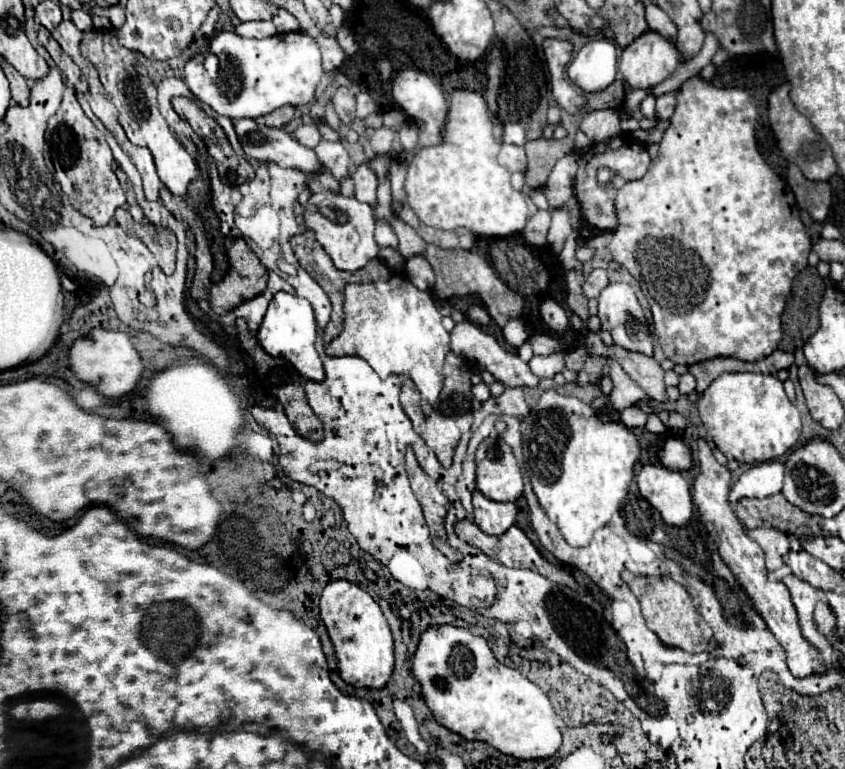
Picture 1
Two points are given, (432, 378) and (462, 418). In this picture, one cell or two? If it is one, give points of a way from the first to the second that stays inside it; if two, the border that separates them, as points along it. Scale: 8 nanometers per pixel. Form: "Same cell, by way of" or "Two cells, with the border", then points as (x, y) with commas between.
Two cells, with the border (432, 411), (433, 408), (436, 407), (436, 405), (438, 405), (439, 396), (441, 396), (441, 392), (443, 389), (443, 366), (445, 363)

